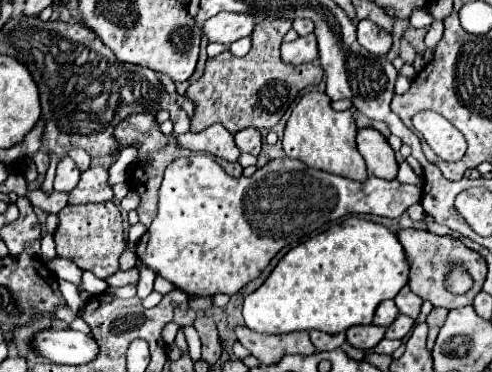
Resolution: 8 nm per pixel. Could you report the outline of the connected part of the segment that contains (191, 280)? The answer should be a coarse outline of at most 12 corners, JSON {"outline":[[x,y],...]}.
{"outline":[[175,159],[139,239],[187,295],[231,297],[283,247],[417,185],[273,159]]}

